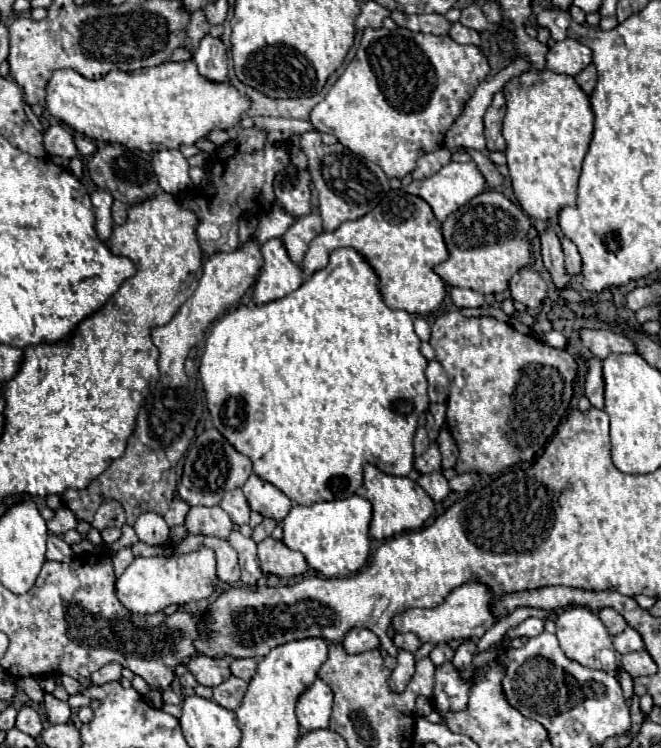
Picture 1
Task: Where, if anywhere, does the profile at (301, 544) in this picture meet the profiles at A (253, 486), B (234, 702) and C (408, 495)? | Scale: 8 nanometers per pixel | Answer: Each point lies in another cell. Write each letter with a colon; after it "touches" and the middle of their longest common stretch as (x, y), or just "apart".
A: touches (287, 513)
B: apart
C: touches (371, 517)

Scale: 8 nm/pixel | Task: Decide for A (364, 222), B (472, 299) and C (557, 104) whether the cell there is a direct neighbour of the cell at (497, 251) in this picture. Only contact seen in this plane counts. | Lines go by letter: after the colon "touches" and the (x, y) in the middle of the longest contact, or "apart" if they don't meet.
A: touches (444, 260)
B: touches (471, 290)
C: touches (522, 209)

